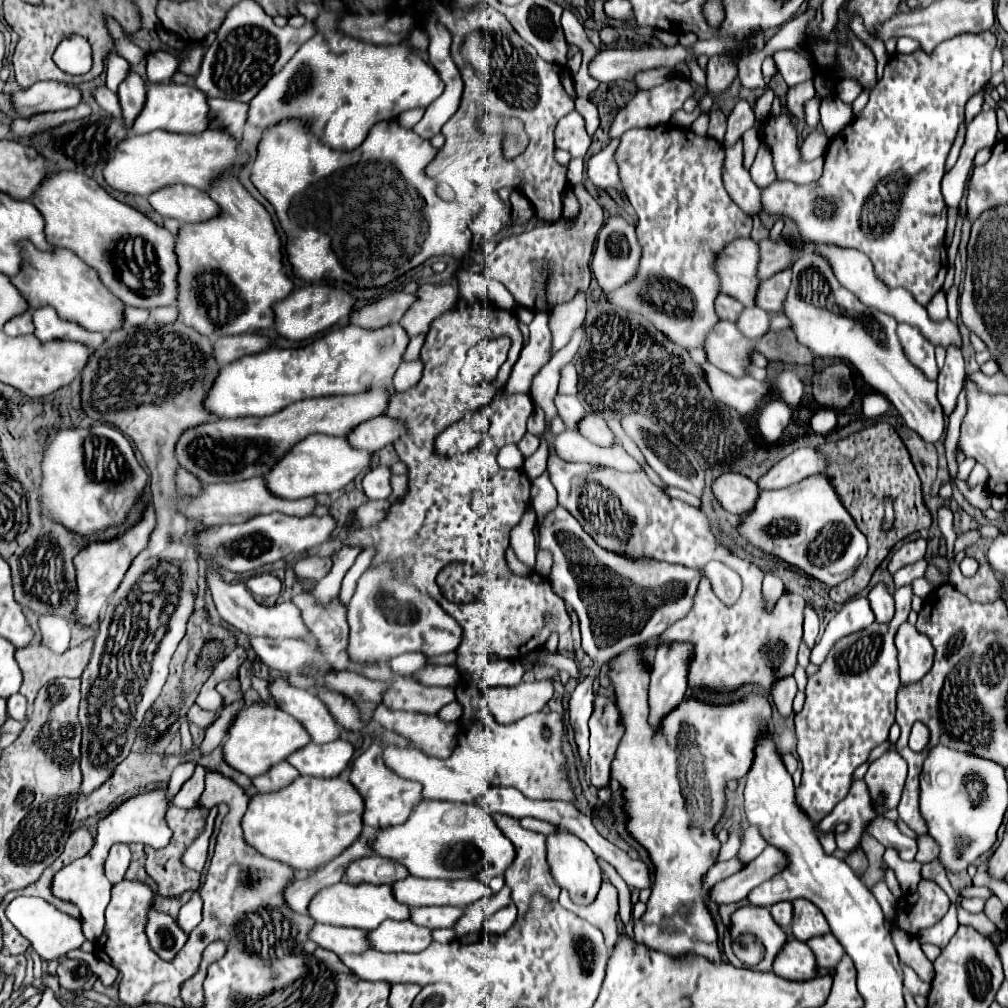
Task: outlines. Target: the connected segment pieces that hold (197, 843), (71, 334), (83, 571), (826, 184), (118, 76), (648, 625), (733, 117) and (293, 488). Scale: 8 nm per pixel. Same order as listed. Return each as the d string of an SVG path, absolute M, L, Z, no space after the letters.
M212 808L214 812L210 814L210 820L206 824L206 830L202 832L202 836L198 836L194 840L192 846L188 846L188 850L184 852L182 860L184 860L184 866L192 868L192 870L198 870L202 872L204 864L206 864L206 854L208 854L208 840L210 840L210 834L212 834L212 826L214 826L214 818L216 818L216 810L218 808Z
M38 308L32 312L32 316L34 316L34 326L36 326L34 336L40 342L68 338L68 340L88 342L88 344L94 344L94 348L98 348L98 344L102 344L106 340L104 334L86 332L84 328L78 328L78 324L70 324L70 322L60 320L60 316L54 312L54 308Z
M148 504L142 512L142 518L134 526L130 526L124 534L120 534L118 538L108 540L108 542L92 540L88 546L84 546L74 556L74 568L76 568L76 580L78 580L78 598L76 598L76 608L74 608L74 620L80 628L90 628L90 626L98 624L98 618L106 610L108 598L118 588L130 562L148 546L148 540L150 540L150 534L154 532L154 528L156 528L156 510L154 510L154 504Z
M986 30L986 32L978 32L978 34L962 34L962 36L954 36L950 40L944 40L942 44L938 44L932 54L926 54L922 50L916 50L914 54L898 54L890 58L890 62L884 68L884 76L882 80L872 88L870 92L870 100L866 104L866 108L862 110L860 118L852 120L840 134L836 134L830 142L830 148L824 156L826 164L824 164L824 174L816 184L794 184L794 182L780 182L776 180L774 184L770 184L768 188L762 190L762 210L764 212L772 212L784 218L794 220L794 224L800 228L800 236L808 238L812 242L820 242L820 244L834 244L840 248L856 248L860 252L864 252L874 266L874 274L878 280L882 280L890 290L892 288L906 288L916 302L920 302L922 306L926 306L930 302L930 298L942 290L944 284L944 276L946 276L946 248L944 248L944 232L946 232L946 204L942 202L942 194L940 194L940 180L946 172L946 158L948 152L952 148L952 142L956 138L956 132L960 128L960 124L964 122L964 106L966 102L980 92L992 76L992 68L990 68L990 58L992 52L996 48L996 36Z
M110 54L108 56L108 66L106 66L106 74L108 74L108 80L106 80L106 86L112 90L112 92L118 92L120 84L126 80L130 72L130 64L126 64L126 60L118 54Z
M556 506L544 518L538 530L538 548L550 550L554 556L548 580L554 592L578 614L582 650L596 666L610 662L634 644L654 640L668 626L682 620L694 604L700 582L698 570L654 558L630 558L600 548L562 506Z
M738 102L728 116L728 128L726 128L724 144L734 146L742 138L742 134L752 128L754 120L756 118L754 118L754 110L750 108L750 104L748 102Z
M314 434L306 436L306 440L298 442L284 458L278 462L270 474L266 474L266 486L270 492L282 498L298 500L306 496L318 496L318 494L332 494L334 490L346 488L358 474L364 474L370 470L372 464L372 452L354 448L346 438L326 436L326 434Z

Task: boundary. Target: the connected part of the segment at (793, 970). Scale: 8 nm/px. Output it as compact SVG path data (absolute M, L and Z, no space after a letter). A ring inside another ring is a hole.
M788 940L774 962L774 974L790 980L810 980L816 976L816 956L808 944Z

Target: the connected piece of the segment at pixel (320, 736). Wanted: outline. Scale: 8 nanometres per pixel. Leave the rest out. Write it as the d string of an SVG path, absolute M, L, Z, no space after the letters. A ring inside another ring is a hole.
M278 678L282 682L272 686L274 700L280 710L294 716L312 736L312 742L316 744L328 744L340 738L340 726L334 720L332 712L326 708L326 704L314 696L308 690L292 688L284 678Z

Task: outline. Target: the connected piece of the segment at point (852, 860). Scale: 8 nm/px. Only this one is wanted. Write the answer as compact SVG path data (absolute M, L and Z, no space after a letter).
M854 850L854 852L846 858L846 862L848 862L848 866L850 866L856 874L862 874L862 872L866 870L866 866L868 866L866 854L864 854L862 850Z

